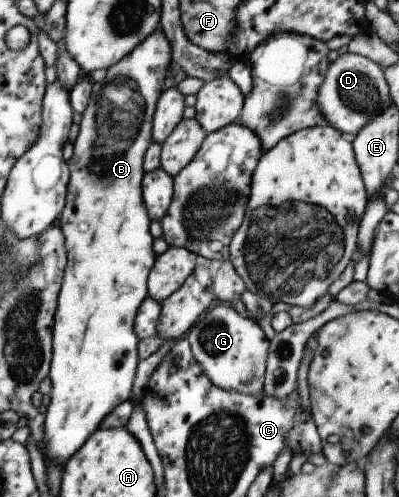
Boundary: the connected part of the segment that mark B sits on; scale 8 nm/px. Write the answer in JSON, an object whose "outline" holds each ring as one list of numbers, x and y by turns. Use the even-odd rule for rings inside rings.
{"outline":[[161,26,149,34,142,42,139,42,130,54,127,54,120,62,110,66,106,72,106,77,93,84,92,96,83,112,83,118,80,122,79,133,73,142,73,155,68,163,69,183,67,184,66,202,63,211,60,213,60,228,65,236,66,250,68,250,68,262,64,271,64,282,62,282,62,290,59,292,57,309,54,317,53,326,53,353,51,358,51,369,49,377,52,382,52,391,49,393,51,402,47,406,44,415,45,439,47,442,47,452,44,453,46,459,53,463,64,466,67,460,86,442,92,430,98,429,100,421,112,412,116,406,122,404,125,400,129,400,131,396,132,384,134,384,134,376,136,376,136,367,138,366,138,342,140,339,136,336,133,329,134,319,138,308,142,301,149,296,147,291,147,278,149,277,151,268,154,266,156,255,154,248,154,238,150,234,150,221,148,211,142,194,142,179,144,176,143,160,145,152,148,150,150,143,153,141,152,121,153,114,157,107,158,99,163,93,162,84,170,70,170,64,173,61,173,50,166,33]]}

